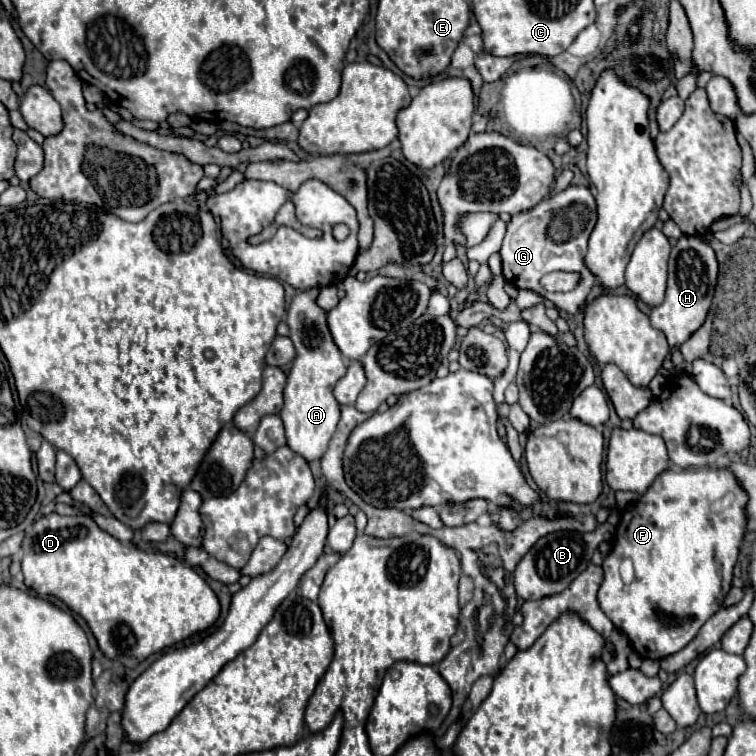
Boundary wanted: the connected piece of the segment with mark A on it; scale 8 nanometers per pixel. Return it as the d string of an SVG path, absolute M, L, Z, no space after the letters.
M311 289L295 295L287 309L287 325L291 329L289 337L297 349L297 357L287 375L285 405L279 413L285 425L287 445L305 461L317 461L327 451L339 423L339 403L333 397L333 387L347 371L345 361L327 329L327 315L315 305L317 293L319 289Z

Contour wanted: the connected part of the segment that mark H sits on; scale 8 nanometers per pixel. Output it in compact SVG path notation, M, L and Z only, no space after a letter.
M681 235L677 245L671 249L671 257L669 257L669 279L667 279L665 301L663 305L655 307L649 315L651 325L665 333L671 347L679 347L681 343L685 343L703 325L713 301L717 273L719 273L719 263L715 251L699 237Z

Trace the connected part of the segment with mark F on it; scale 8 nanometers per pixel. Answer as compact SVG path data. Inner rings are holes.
M727 467L705 469L667 469L653 485L641 495L631 511L621 517L611 553L603 561L603 583L597 593L601 611L613 621L613 625L627 635L633 651L643 659L663 659L683 649L705 621L717 613L725 595L731 589L733 567L739 557L743 537L747 535L747 501L749 495L741 487L739 479ZM623 559L631 559L635 565L633 583L625 583L619 575Z

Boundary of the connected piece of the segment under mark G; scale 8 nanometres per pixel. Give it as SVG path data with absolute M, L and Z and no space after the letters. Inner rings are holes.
M569 185L553 199L543 199L535 209L515 215L507 225L507 235L501 247L503 277L517 289L531 289L549 299L559 311L577 315L583 311L585 299L595 285L595 277L585 267L583 257L587 251L587 239L595 227L595 199L587 187ZM551 271L575 271L581 275L579 285L569 293L549 293L539 285L539 279Z

